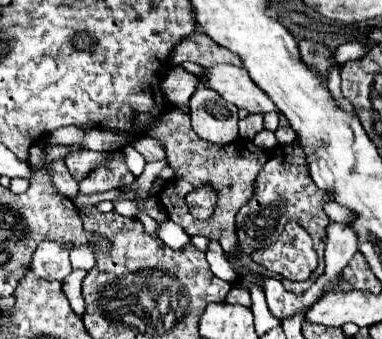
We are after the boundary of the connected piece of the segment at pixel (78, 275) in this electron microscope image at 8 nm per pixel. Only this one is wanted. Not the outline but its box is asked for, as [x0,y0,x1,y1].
[63,268,85,316]

